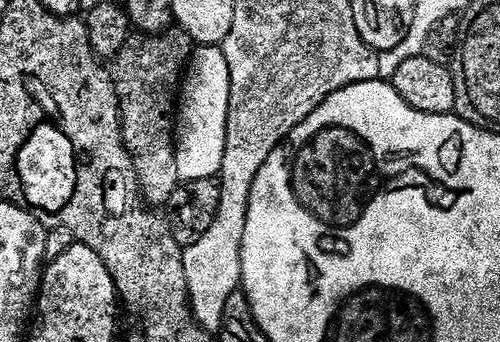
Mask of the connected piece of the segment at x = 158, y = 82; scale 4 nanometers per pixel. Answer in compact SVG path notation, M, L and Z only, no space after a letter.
M169 30L163 34L144 34L139 38L141 40L129 39L120 55L115 57L114 80L118 85L124 143L128 145L129 153L132 153L143 195L149 205L164 206L160 204L166 203L167 200L169 203L182 184L178 174L174 121L178 116L178 97L188 62L192 59L194 41L183 30Z

